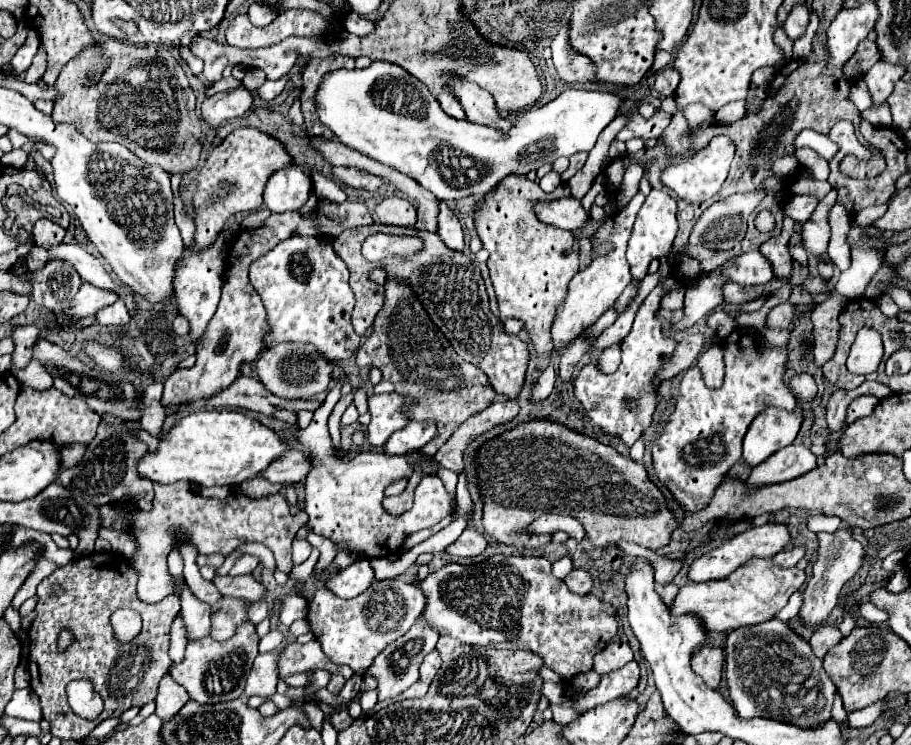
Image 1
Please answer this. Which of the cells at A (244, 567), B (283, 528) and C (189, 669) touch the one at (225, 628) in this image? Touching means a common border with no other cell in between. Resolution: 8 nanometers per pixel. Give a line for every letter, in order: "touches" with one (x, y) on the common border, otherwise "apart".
A: apart
B: touches (210, 621)
C: touches (227, 638)

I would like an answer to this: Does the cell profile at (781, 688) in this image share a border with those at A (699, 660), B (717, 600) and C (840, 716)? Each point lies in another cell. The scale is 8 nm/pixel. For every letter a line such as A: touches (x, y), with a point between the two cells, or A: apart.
A: touches (724, 655)
B: touches (751, 624)
C: touches (832, 705)

